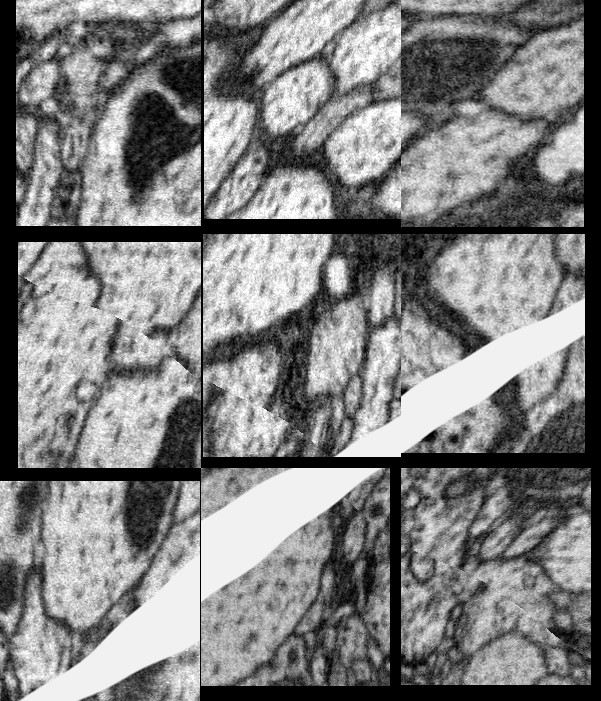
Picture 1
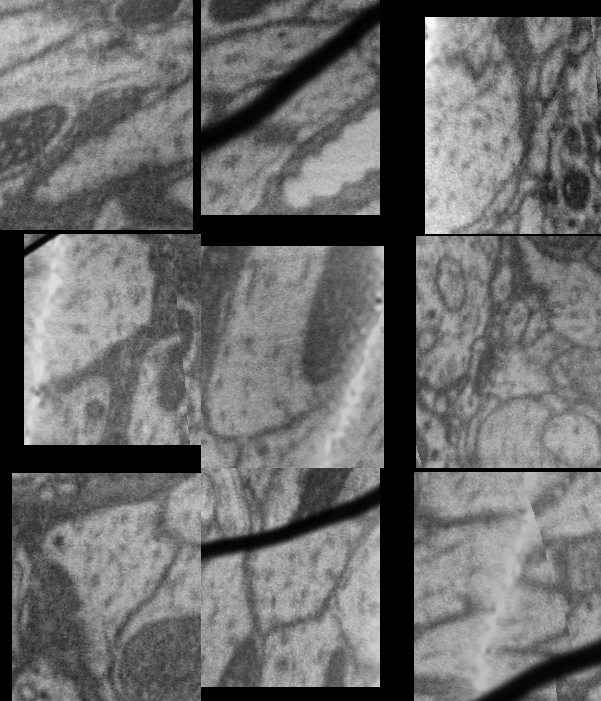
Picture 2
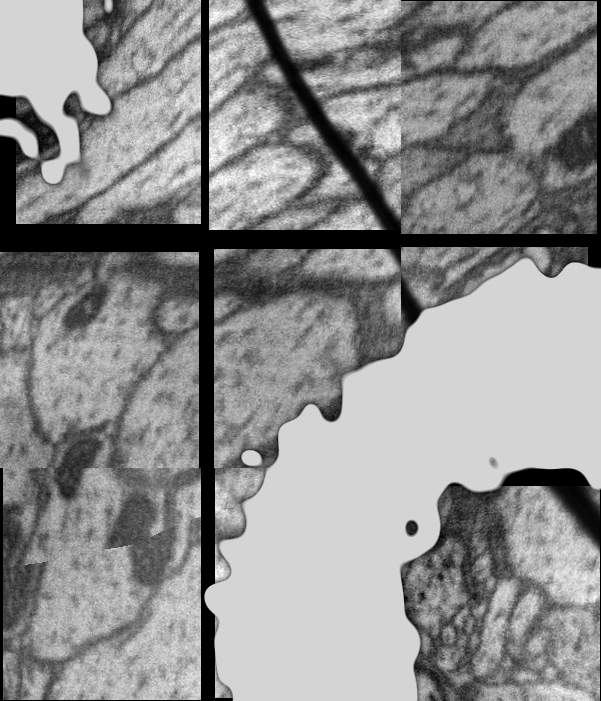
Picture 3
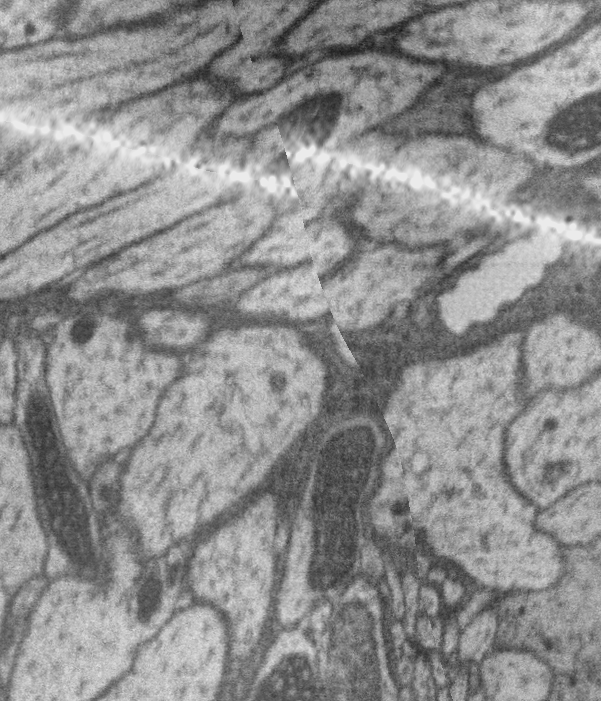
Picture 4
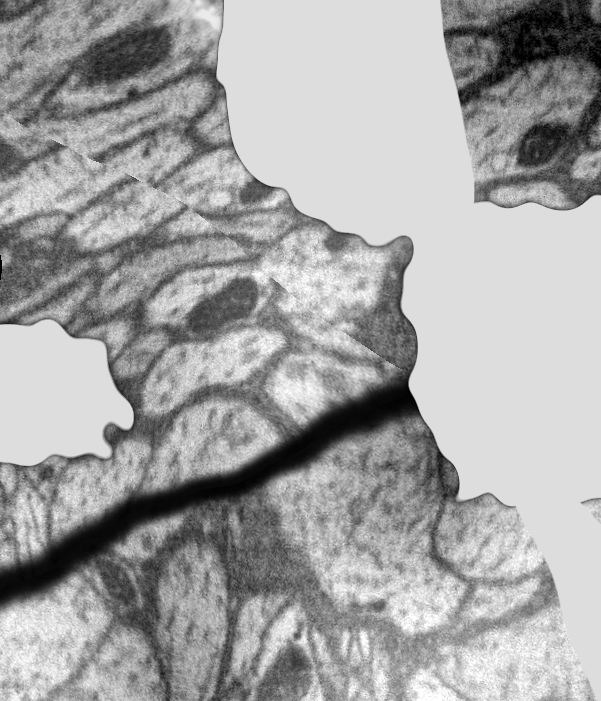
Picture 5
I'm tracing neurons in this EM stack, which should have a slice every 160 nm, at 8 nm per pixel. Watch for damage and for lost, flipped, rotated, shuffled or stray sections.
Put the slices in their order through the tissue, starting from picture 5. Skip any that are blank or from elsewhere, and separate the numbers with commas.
5, 4, 3, 2, 1

